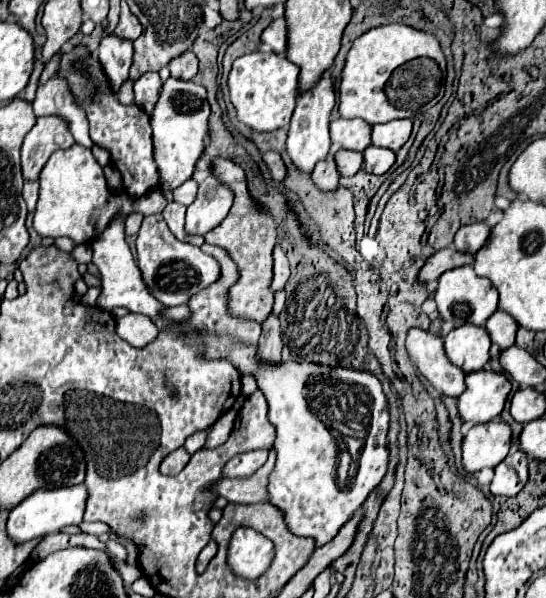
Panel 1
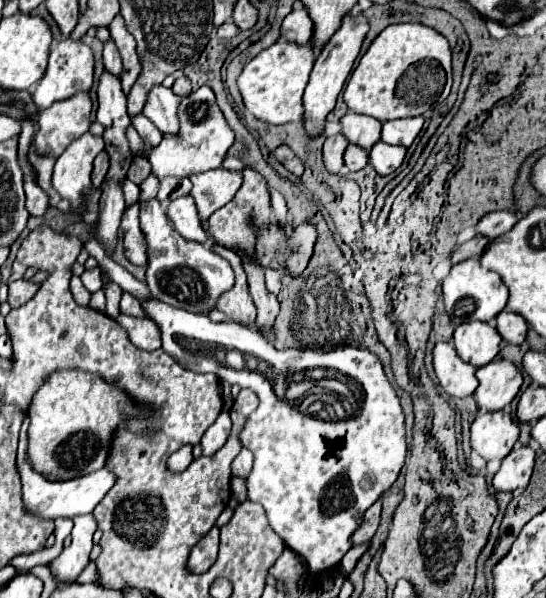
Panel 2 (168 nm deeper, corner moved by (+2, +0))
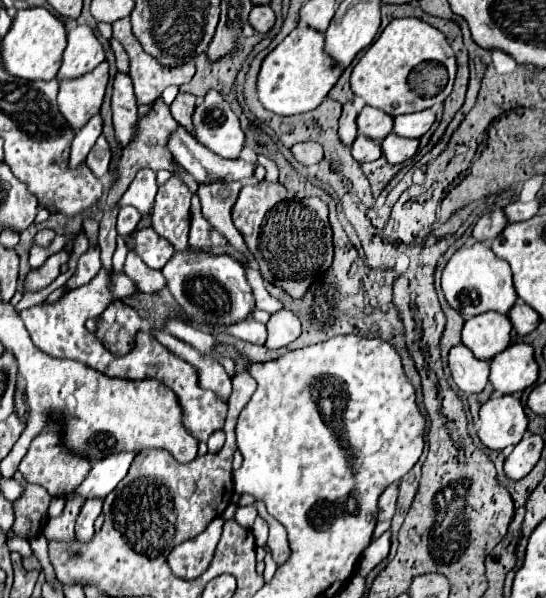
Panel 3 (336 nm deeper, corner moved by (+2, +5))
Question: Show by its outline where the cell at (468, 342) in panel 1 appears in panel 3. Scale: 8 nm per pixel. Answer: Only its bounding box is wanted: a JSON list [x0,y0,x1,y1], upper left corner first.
[462,312,512,360]

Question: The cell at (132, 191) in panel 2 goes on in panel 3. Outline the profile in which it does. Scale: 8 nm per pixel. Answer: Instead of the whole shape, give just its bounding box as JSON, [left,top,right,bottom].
[116,209,142,236]

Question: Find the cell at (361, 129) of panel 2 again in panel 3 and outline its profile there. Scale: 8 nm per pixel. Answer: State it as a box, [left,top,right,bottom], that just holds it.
[358,106,392,142]

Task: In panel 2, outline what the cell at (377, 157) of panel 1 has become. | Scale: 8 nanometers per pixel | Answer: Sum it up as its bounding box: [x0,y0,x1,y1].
[370,141,406,175]

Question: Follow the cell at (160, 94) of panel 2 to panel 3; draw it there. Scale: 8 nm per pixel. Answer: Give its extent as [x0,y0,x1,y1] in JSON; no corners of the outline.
[168,124,254,184]

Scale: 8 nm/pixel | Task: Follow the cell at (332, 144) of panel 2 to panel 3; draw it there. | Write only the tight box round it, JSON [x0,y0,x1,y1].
[338,102,356,146]

